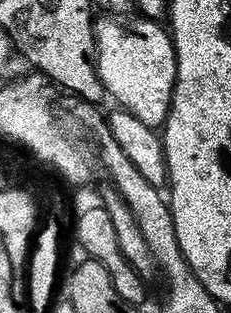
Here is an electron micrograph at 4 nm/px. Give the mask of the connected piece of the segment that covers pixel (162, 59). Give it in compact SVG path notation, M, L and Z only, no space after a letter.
M102 16L96 17L95 24L95 67L103 85L106 97L115 101L114 105L121 110L128 110L141 124L152 128L162 127L171 111L171 97L177 76L175 43L166 25L156 19L142 16Z

